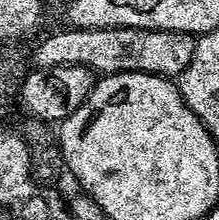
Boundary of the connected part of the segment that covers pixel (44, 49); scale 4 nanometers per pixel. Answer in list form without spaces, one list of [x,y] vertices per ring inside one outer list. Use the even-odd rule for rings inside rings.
[[[68,26],[67,31],[55,31],[47,35],[35,47],[35,67],[81,65],[100,76],[140,71],[150,75],[177,77],[193,61],[196,36],[180,31],[158,31],[136,27],[106,27],[85,29]]]

